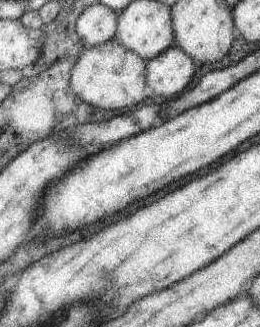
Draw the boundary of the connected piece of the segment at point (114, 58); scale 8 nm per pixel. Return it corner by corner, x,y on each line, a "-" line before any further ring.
117,38
110,40
102,45
94,47
87,46
78,60
77,66
74,68
71,75
71,83
74,92
88,104
96,106
96,108
105,110
120,110
125,111
135,109
136,104
140,104
142,100
146,100
146,86
149,86
147,81
147,61
141,58
132,50
122,46

